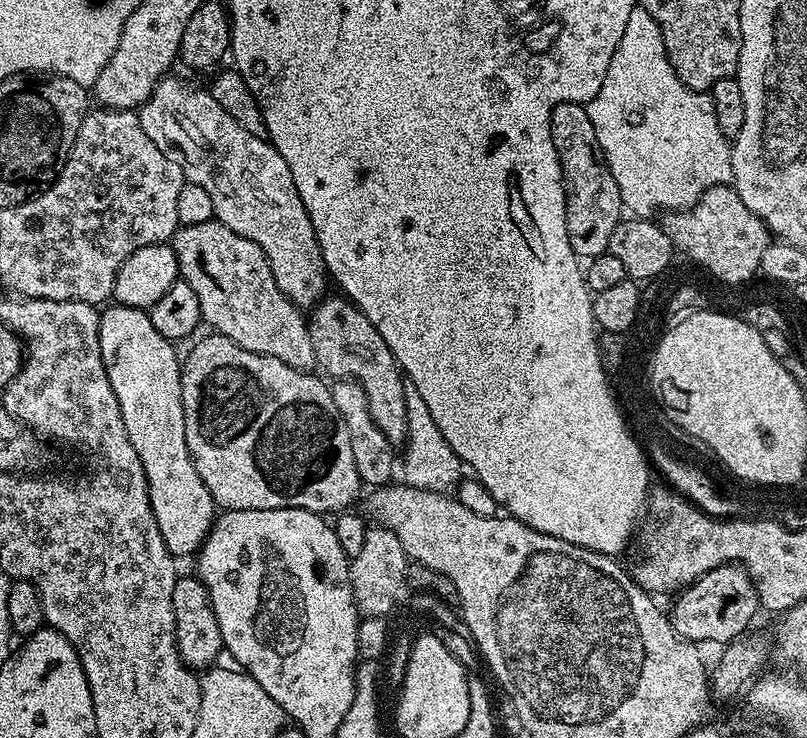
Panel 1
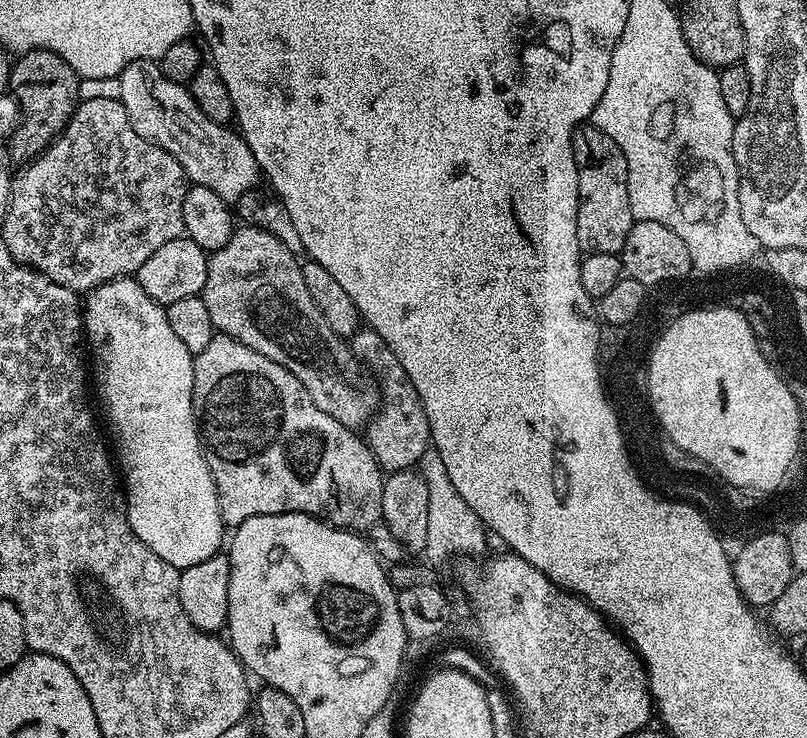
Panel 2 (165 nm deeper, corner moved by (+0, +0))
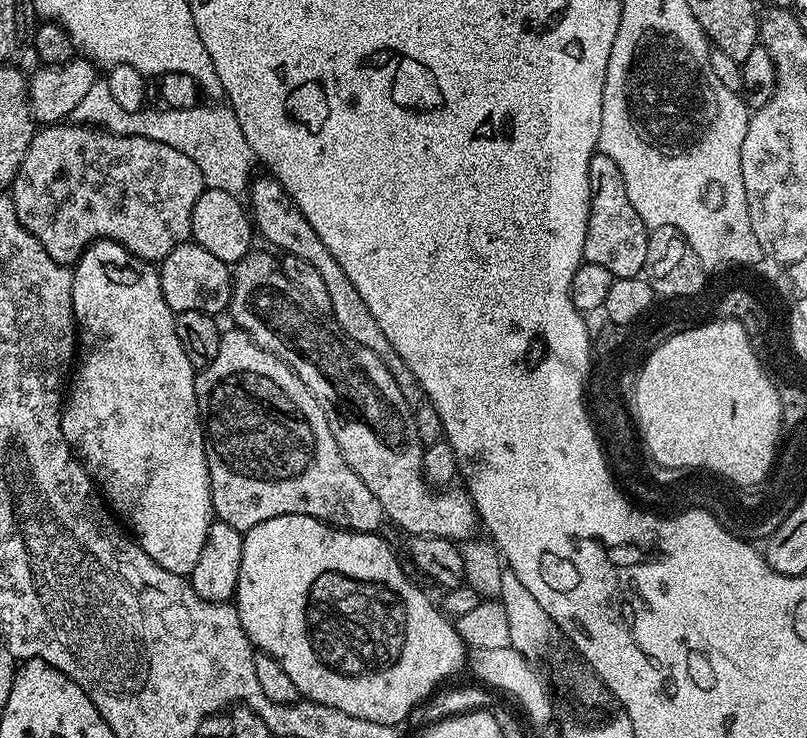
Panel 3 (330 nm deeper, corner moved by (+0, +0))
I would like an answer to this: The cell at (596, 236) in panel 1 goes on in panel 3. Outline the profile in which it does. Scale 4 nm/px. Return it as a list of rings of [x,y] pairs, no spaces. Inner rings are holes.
[[[595,151],[590,158],[590,214],[588,215],[588,233],[584,243],[583,263],[603,266],[610,270],[614,278],[630,278],[643,273],[646,266],[646,246],[650,229],[638,218],[638,210],[630,206],[630,197],[626,194],[626,182],[622,182],[622,170],[618,170],[618,162],[602,151]]]

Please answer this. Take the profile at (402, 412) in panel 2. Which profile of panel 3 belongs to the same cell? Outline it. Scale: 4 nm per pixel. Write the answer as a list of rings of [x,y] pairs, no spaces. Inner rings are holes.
[[[257,175],[251,181],[246,192],[250,215],[259,235],[261,232],[273,244],[273,246],[271,245],[273,249],[281,248],[281,253],[306,258],[306,262],[310,262],[310,266],[314,266],[314,270],[318,270],[318,275],[322,278],[322,286],[326,286],[326,294],[330,294],[330,316],[336,327],[345,332],[351,340],[358,342],[358,346],[366,346],[366,350],[378,354],[378,358],[388,367],[390,374],[398,382],[406,402],[412,408],[420,441],[427,446],[441,439],[442,422],[438,418],[434,406],[424,395],[422,386],[418,386],[414,374],[410,374],[406,362],[402,362],[398,358],[398,350],[394,350],[394,346],[390,346],[386,334],[382,334],[378,322],[374,322],[370,309],[366,306],[366,302],[362,302],[358,290],[354,290],[350,278],[346,278],[342,266],[338,266],[338,262],[334,262],[334,254],[330,254],[330,250],[326,250],[322,238],[318,238],[318,234],[314,234],[314,226],[310,226],[310,222],[306,222],[306,214],[302,214],[302,210],[298,210],[298,206],[290,198],[290,194],[286,194],[286,190],[282,190],[282,186],[273,176],[263,175],[260,177]]]

